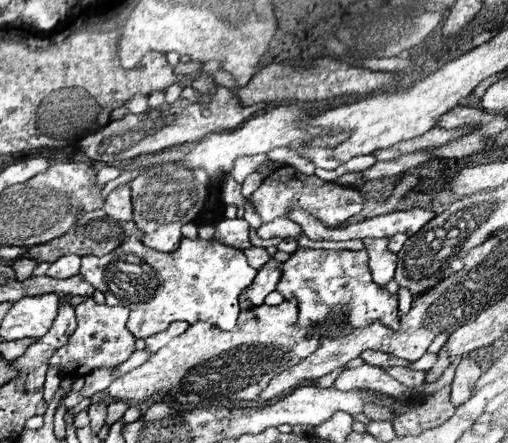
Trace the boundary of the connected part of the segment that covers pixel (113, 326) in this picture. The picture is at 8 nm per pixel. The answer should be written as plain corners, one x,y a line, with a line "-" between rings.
87,298
75,308
77,312
77,330
69,340
51,356
51,366
59,366
65,376
85,376
95,368
119,366
135,352
135,338
125,328
129,318
129,308
125,306
107,306
95,304
93,298

